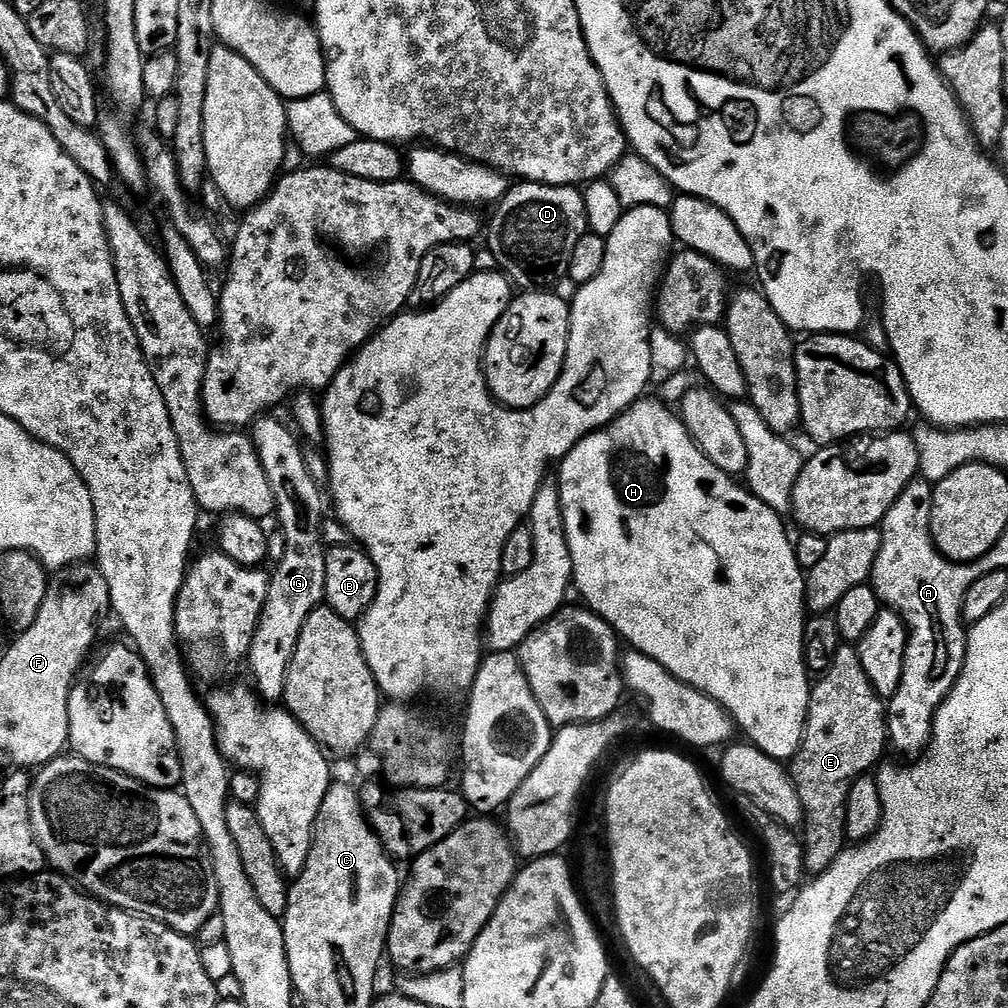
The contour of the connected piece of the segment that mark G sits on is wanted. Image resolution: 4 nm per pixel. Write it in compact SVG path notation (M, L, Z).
M268 414L250 428L252 444L256 447L262 470L266 472L266 482L276 499L274 520L280 523L280 532L284 535L284 553L268 577L266 602L262 606L258 630L254 630L254 642L246 657L246 665L252 671L254 691L264 702L283 701L286 674L294 658L302 626L306 626L306 618L310 618L310 614L324 604L326 590L326 545L320 539L320 511L324 508L325 497L318 486L314 486L314 478L310 478L310 472L306 470L301 441L294 435L293 429L285 424Z

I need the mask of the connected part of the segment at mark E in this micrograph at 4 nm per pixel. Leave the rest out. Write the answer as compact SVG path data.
M841 646L830 670L812 684L804 740L790 761L793 766L790 775L804 811L802 843L804 867L809 873L826 872L845 851L846 798L850 798L850 786L881 763L880 755L884 748L886 752L887 744L885 701L876 695L874 686L870 686L870 678L866 678L866 670L862 670L859 651L852 646Z

